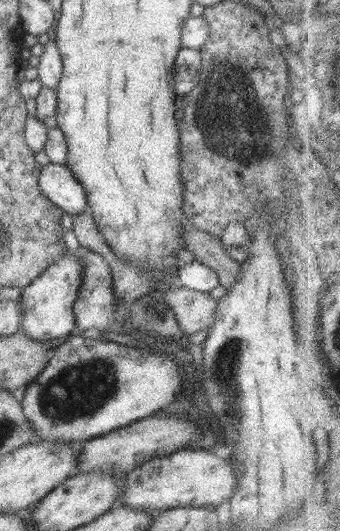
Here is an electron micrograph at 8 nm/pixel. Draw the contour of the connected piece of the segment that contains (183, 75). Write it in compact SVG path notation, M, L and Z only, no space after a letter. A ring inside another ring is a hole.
M181 47L174 60L173 80L175 94L187 94L201 80L202 58L198 49Z

